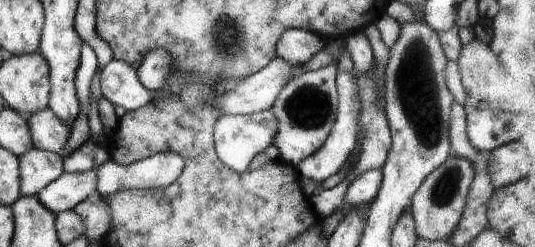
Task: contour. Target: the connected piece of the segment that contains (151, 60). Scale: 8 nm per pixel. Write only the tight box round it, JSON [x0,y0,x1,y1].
[136,48,175,90]

